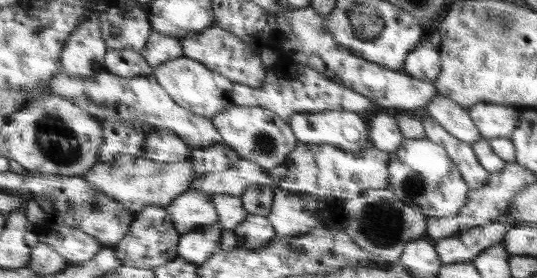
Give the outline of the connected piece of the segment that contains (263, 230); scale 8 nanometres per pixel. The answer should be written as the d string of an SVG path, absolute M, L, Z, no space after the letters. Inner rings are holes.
M248 213L245 220L233 230L237 248L261 249L276 237L273 227L263 215Z

